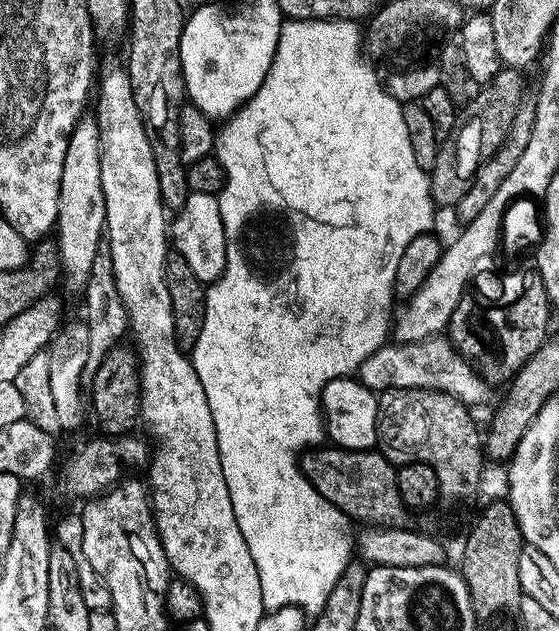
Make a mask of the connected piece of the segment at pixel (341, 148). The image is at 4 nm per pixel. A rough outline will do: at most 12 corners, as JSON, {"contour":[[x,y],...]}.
{"contour":[[284,21],[218,129],[191,365],[264,609],[349,517],[299,456],[433,227],[358,21]]}

